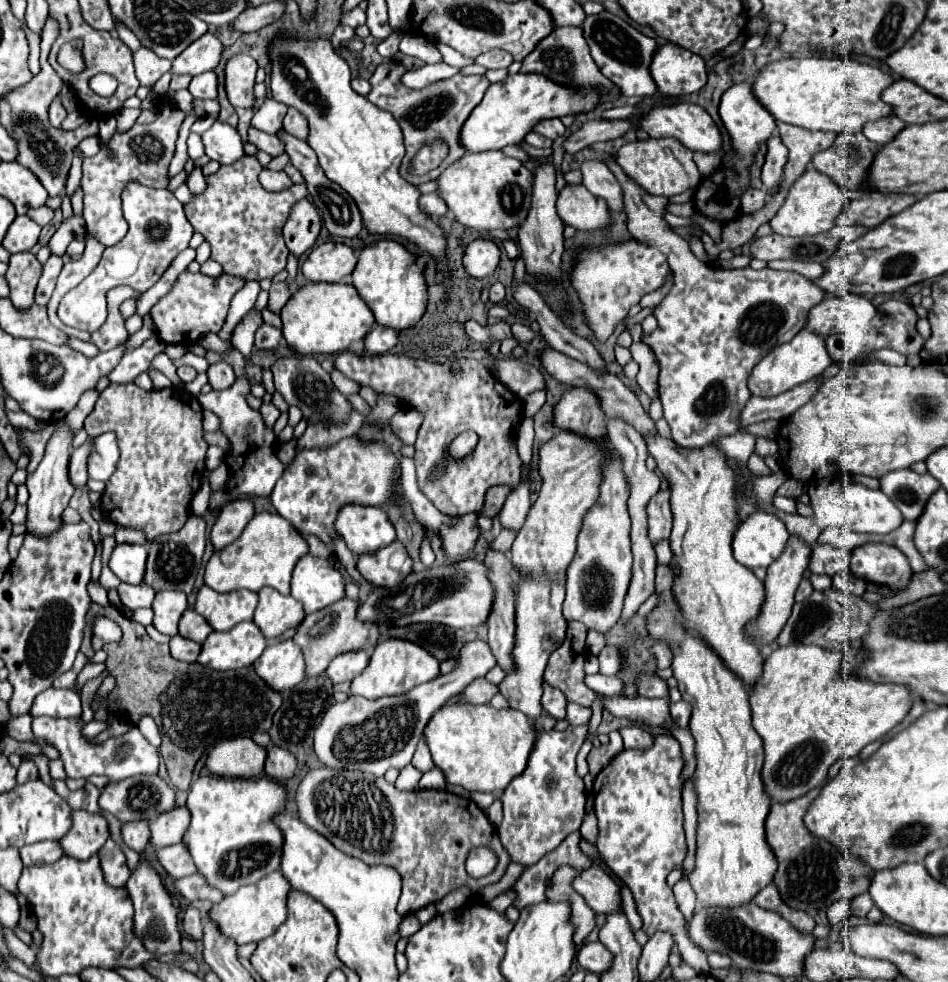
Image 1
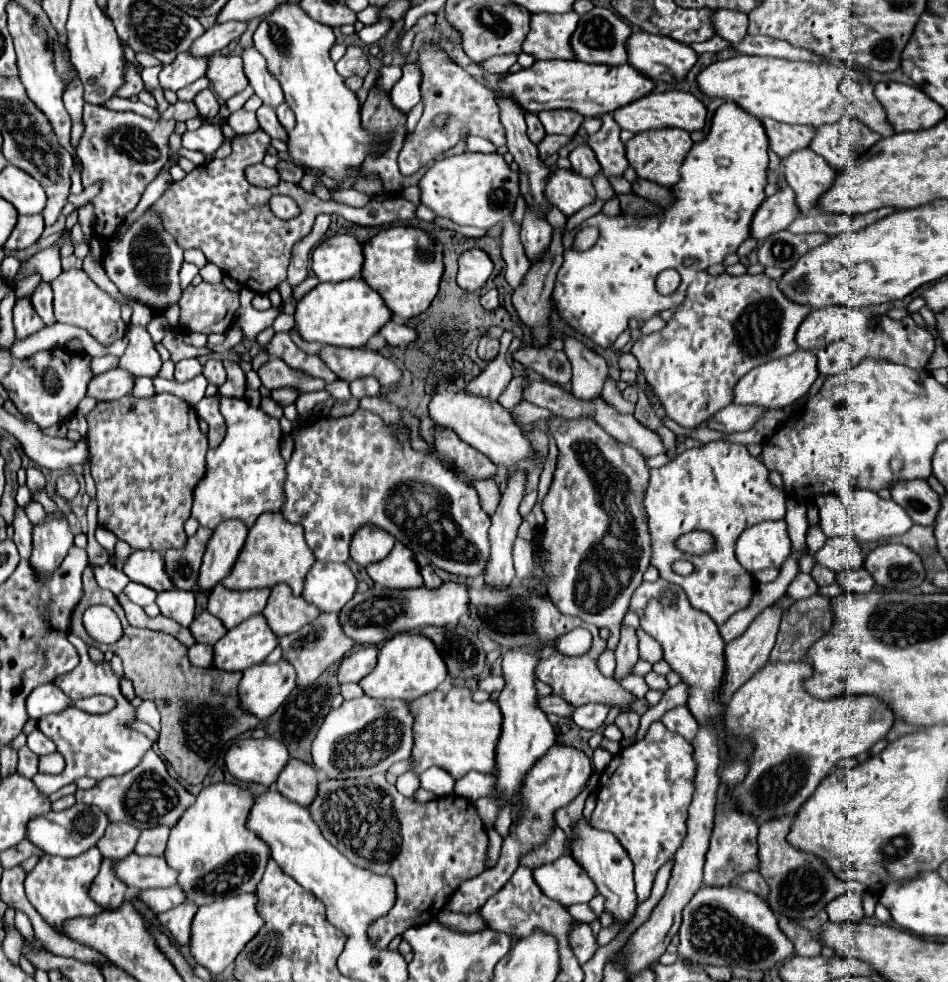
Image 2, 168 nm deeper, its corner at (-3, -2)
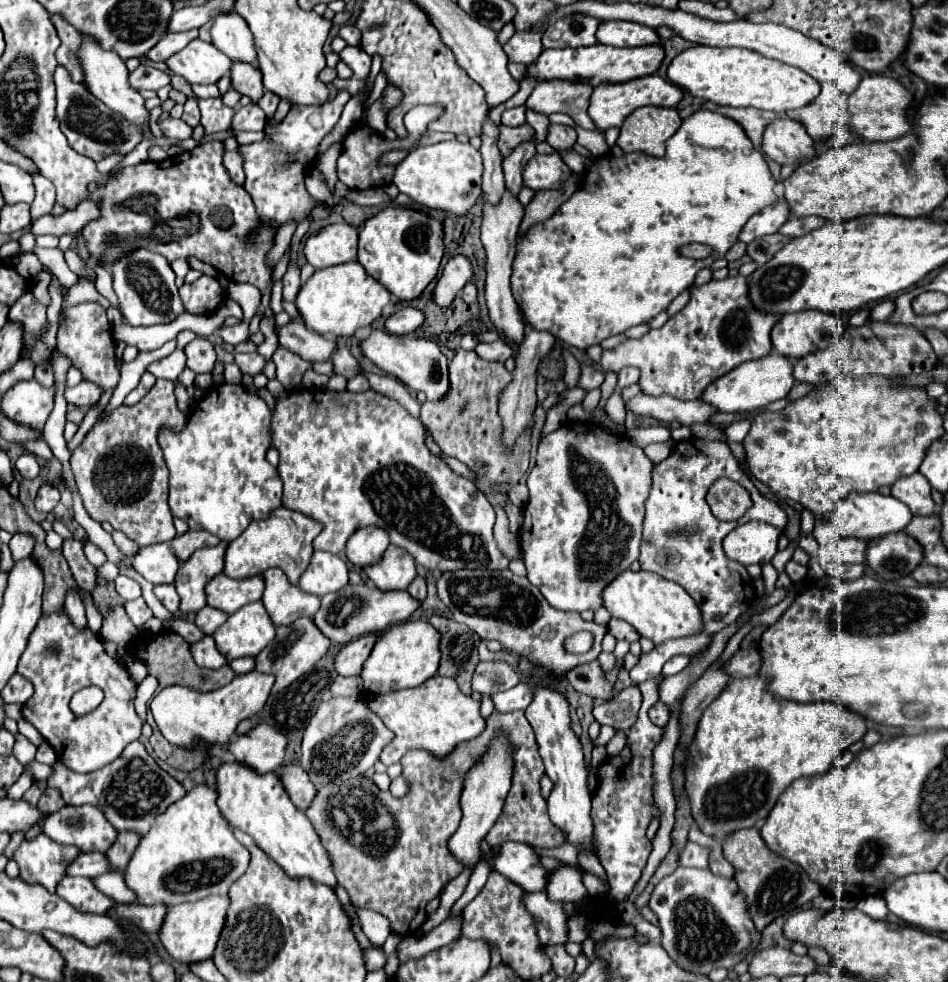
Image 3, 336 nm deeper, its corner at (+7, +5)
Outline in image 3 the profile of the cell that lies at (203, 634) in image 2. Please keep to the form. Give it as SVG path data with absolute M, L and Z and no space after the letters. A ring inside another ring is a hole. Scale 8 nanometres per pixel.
M203 607L199 613L197 613L197 617L195 617L195 625L203 631L203 633L207 633L207 635L213 635L215 633L215 629L217 627L221 627L225 621L227 621L227 613L225 611L221 611L221 609L213 609L213 607Z

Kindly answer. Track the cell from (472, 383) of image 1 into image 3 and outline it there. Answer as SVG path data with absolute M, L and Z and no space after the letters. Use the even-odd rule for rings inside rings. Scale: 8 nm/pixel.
M289 321L285 327L273 327L279 345L301 355L305 361L327 361L335 351L335 341L309 331L301 321Z

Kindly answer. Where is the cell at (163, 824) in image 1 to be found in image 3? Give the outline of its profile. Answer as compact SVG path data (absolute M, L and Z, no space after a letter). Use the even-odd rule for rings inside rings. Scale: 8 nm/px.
M119 833L119 837L115 839L113 847L109 847L109 851L105 851L105 857L109 859L109 865L113 871L123 873L123 869L127 867L137 843L139 843L139 835L137 833Z

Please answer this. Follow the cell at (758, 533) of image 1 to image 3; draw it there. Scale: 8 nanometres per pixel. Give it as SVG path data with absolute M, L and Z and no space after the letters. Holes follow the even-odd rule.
M749 521L735 527L723 541L723 551L729 559L741 565L765 565L777 553L781 531L769 523Z

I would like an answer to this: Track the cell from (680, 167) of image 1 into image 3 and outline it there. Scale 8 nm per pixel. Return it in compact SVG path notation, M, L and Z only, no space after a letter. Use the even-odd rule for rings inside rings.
M645 105L633 111L621 125L617 145L629 151L645 151L655 157L665 155L665 141L681 127L681 117L675 107Z

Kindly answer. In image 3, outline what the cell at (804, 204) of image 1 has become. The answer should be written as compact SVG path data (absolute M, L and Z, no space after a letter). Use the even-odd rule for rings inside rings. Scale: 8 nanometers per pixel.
M779 115L773 123L769 123L769 127L765 127L761 149L779 165L795 161L805 163L815 157L813 139L807 135L805 127L785 115Z

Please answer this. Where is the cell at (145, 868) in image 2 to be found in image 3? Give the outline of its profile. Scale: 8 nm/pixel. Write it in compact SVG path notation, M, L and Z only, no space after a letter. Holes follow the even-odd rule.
M81 853L77 859L73 859L73 863L69 863L69 877L97 877L103 873L109 873L109 861L105 859L103 853Z

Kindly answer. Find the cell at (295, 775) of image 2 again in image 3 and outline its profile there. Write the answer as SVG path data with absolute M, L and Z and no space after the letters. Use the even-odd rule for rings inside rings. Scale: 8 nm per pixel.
M285 765L281 771L281 779L283 779L283 785L285 785L293 805L297 809L305 811L317 795L317 789L309 781L309 775L305 775L305 771L299 765Z

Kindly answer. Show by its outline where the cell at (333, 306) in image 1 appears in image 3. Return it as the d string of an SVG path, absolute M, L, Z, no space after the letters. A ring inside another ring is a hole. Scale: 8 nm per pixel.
M359 261L317 269L313 277L301 287L297 295L297 307L309 329L325 337L349 337L359 327L371 325L389 303L389 291L375 281Z

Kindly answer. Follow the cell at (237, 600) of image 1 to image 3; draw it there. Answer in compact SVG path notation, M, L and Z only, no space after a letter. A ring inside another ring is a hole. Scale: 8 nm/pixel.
M219 573L217 577L209 581L205 591L207 591L207 603L211 607L217 607L231 615L243 605L259 601L263 597L263 589L265 589L265 583L261 575L245 577L245 579L231 579Z

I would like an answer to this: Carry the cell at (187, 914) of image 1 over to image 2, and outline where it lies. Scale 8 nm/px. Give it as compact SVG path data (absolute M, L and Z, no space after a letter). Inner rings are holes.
M185 902L169 912L159 914L159 922L165 930L169 930L169 934L181 944L187 946L191 940L191 922L195 918L195 910L199 906L195 906L193 902Z

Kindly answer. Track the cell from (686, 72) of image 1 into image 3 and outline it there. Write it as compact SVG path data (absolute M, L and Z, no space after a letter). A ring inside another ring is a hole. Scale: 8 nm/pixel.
M605 21L597 29L597 41L613 47L641 47L659 43L655 29L633 21Z

